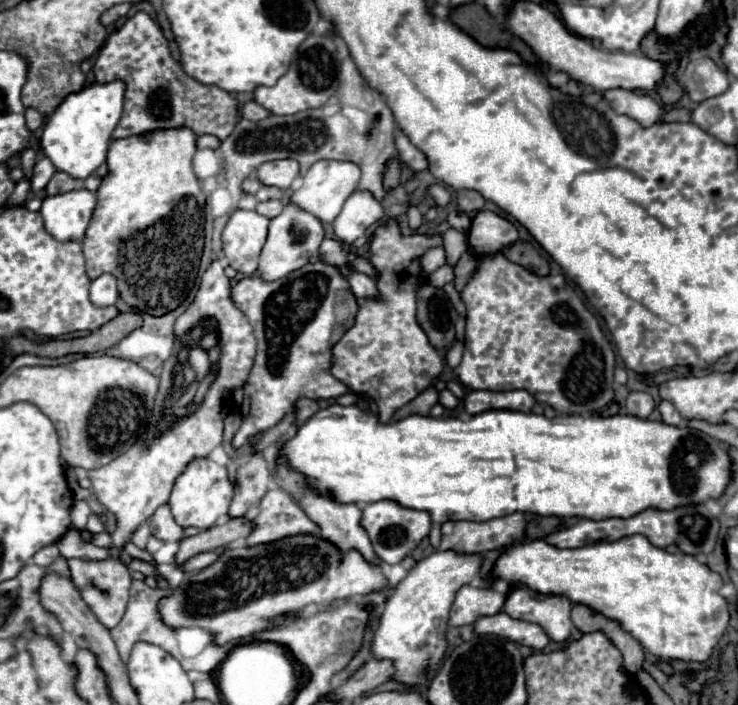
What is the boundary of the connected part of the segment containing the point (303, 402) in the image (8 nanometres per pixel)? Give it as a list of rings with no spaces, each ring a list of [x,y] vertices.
[[[302,397],[302,399],[298,399],[296,401],[296,427],[298,425],[302,425],[304,421],[308,421],[314,413],[318,411],[318,403],[314,401],[314,399],[306,399],[306,397]]]

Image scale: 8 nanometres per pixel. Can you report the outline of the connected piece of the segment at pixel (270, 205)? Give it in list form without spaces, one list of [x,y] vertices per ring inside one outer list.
[[[272,199],[272,201],[264,201],[264,203],[258,203],[258,207],[256,207],[256,211],[260,213],[260,215],[264,215],[264,217],[276,217],[276,215],[280,215],[280,211],[284,209],[284,203],[282,201],[278,201],[278,199]]]

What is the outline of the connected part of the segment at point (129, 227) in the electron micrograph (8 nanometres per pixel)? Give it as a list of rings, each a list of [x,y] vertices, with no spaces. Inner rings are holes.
[[[188,127],[154,131],[128,139],[114,139],[110,143],[106,161],[110,171],[96,191],[98,205],[82,243],[86,257],[86,275],[90,279],[98,279],[102,273],[114,275],[122,301],[140,313],[160,317],[174,311],[196,285],[204,247],[204,191],[200,189],[198,179],[204,181],[218,173],[220,165],[215,150],[200,149],[196,135],[188,131]],[[193,159],[202,159],[200,173],[193,169]]]

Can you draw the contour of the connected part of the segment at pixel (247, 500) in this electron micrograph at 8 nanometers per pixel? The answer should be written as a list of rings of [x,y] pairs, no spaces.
[[[254,453],[248,459],[248,463],[238,469],[238,481],[234,485],[234,499],[230,505],[230,515],[242,517],[254,501],[262,499],[268,491],[270,477],[272,477],[270,463],[262,455]]]

